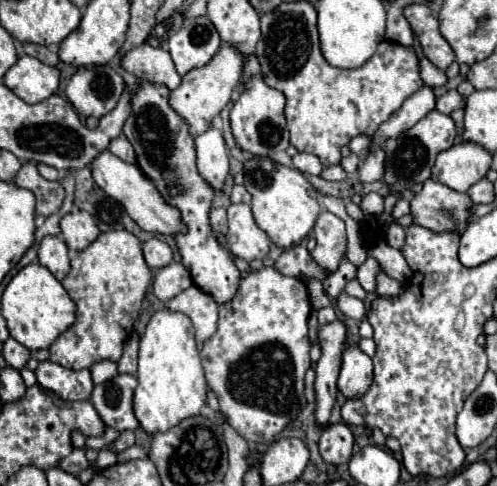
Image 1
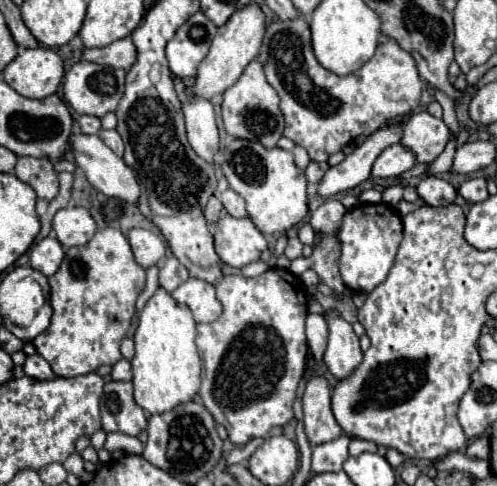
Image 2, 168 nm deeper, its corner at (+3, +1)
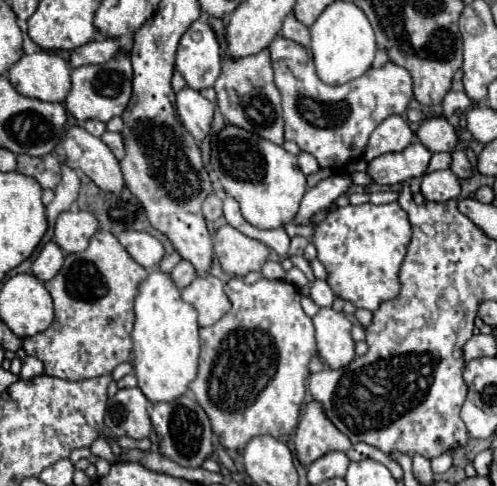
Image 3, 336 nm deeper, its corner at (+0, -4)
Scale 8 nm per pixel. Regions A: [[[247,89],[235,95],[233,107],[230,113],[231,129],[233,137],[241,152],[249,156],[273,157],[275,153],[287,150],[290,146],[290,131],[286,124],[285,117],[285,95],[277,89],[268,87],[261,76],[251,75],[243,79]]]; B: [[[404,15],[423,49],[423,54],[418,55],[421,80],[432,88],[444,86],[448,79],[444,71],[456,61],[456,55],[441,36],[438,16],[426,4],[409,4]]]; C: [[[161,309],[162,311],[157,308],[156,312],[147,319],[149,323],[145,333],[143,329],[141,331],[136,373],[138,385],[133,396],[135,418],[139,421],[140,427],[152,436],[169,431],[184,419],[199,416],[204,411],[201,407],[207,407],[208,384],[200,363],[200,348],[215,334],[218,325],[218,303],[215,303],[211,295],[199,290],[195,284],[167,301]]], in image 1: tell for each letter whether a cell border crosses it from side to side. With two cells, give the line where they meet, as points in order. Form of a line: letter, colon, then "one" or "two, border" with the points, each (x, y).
A: one
B: two, border (423, 54), (433, 63), (443, 72)
C: two, border (164, 307), (169, 310), (182, 312), (190, 320), (195, 342), (199, 348)

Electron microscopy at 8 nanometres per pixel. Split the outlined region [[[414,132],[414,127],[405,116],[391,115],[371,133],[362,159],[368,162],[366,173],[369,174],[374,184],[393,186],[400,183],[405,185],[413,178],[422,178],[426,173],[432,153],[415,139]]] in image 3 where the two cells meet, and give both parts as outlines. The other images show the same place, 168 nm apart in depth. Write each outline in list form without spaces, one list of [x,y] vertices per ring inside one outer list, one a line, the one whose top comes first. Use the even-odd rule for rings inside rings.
[[[402,115],[387,117],[371,133],[368,145],[362,155],[363,161],[373,159],[387,153],[401,151],[414,142],[415,129]]]
[[[418,140],[401,151],[381,155],[368,162],[366,173],[374,184],[393,186],[408,184],[413,178],[422,178],[428,168],[432,153]]]

